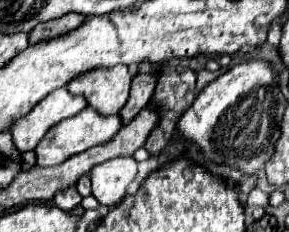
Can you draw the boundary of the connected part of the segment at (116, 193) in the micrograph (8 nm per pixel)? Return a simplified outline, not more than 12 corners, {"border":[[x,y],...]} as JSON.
{"border":[[114,157],[90,171],[92,195],[116,207],[136,177],[134,157]]}

